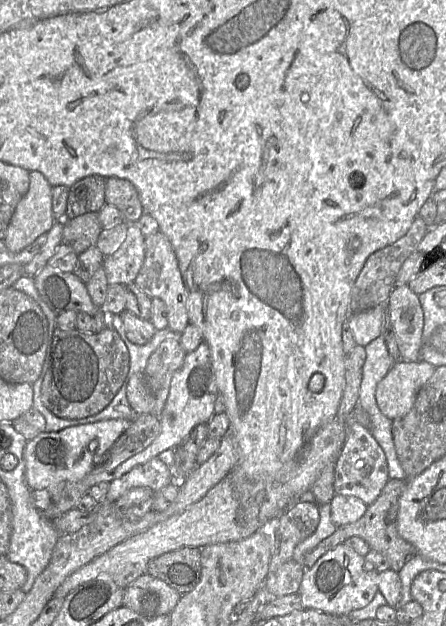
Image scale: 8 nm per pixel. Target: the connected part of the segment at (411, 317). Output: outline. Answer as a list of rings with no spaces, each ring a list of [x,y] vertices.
[[[409,285],[395,286],[386,303],[386,310],[395,332],[400,360],[420,361],[424,312],[419,295]]]

